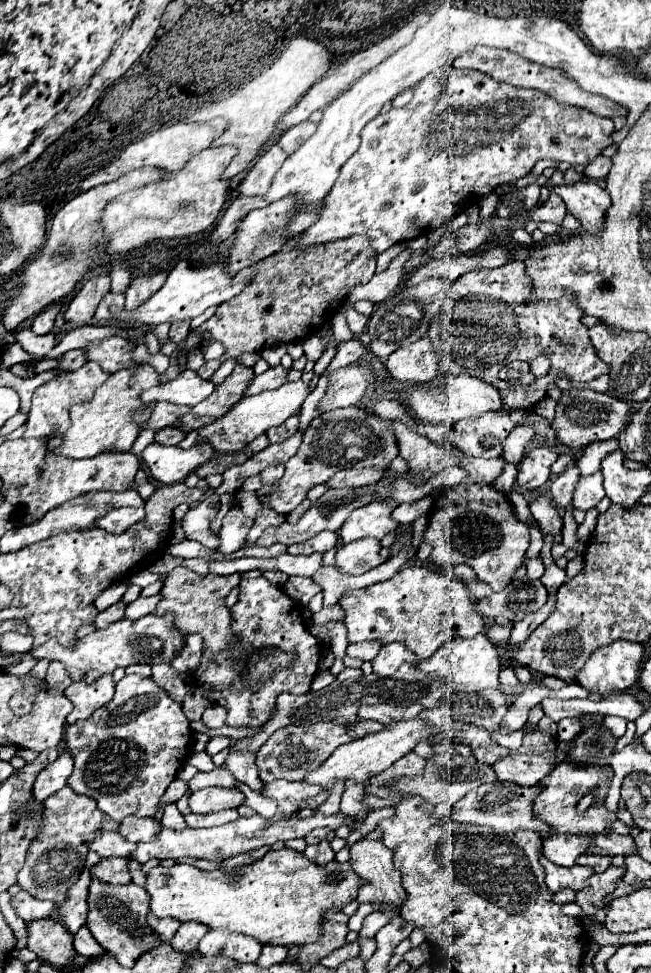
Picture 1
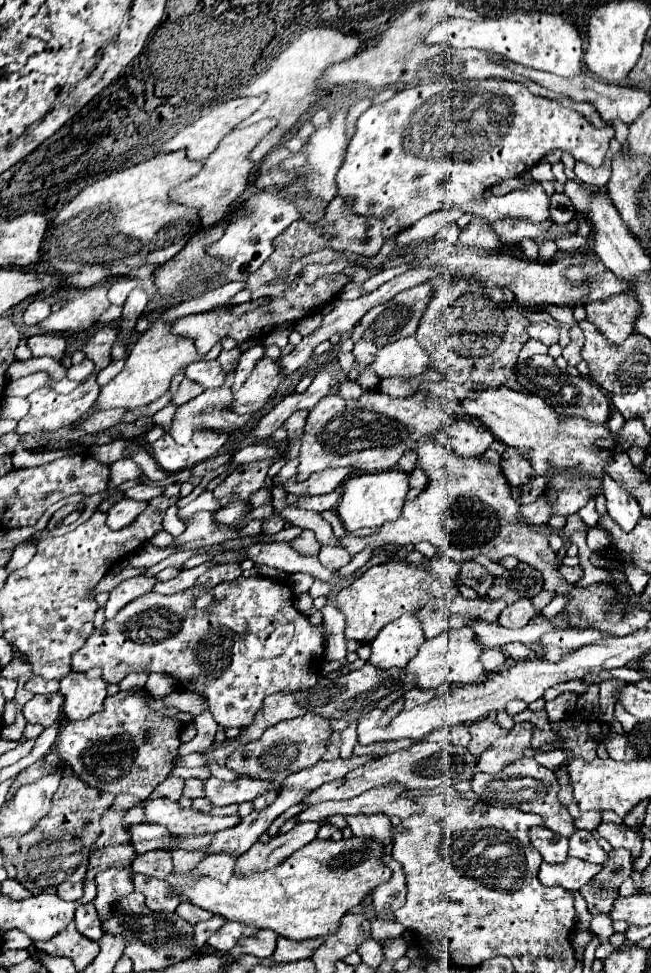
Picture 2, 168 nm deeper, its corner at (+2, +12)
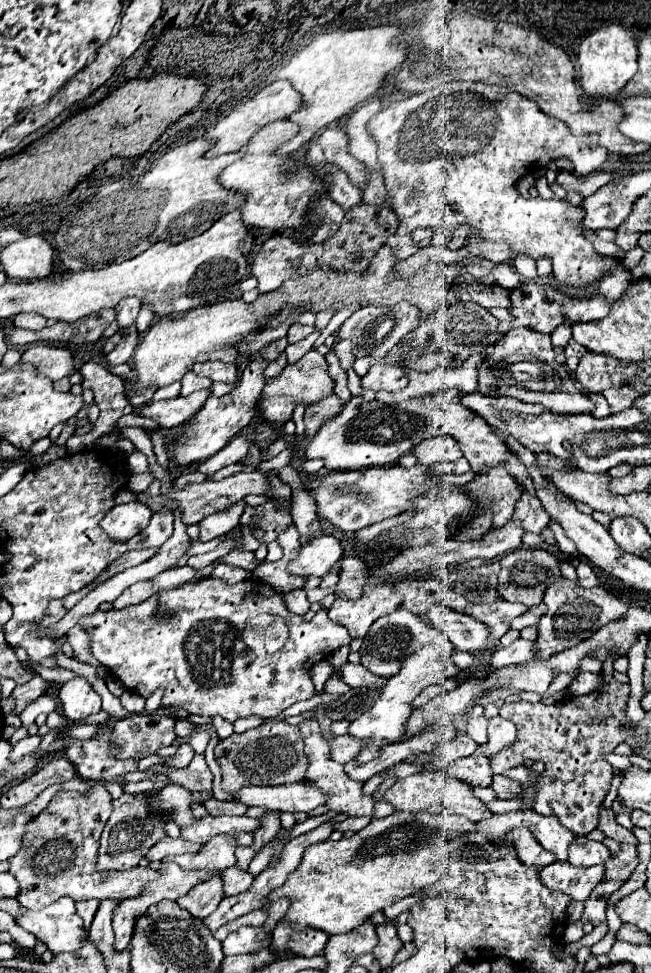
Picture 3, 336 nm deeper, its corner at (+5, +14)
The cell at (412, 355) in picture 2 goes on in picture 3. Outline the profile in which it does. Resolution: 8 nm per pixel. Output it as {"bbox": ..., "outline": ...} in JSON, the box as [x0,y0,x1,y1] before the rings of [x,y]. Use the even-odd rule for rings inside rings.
{"bbox":[361,359,407,391],"outline":[[[385,359],[375,361],[369,373],[361,379],[361,387],[371,391],[401,391],[405,385],[407,385],[407,377],[403,369],[385,363]]]}

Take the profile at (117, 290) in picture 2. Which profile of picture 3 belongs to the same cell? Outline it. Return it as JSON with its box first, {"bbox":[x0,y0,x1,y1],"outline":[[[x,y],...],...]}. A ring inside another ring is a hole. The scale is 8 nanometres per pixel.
{"bbox":[117,299,141,329],"outline":[[[125,299],[119,309],[117,309],[117,323],[119,323],[119,329],[123,327],[129,327],[135,323],[137,319],[137,313],[139,313],[139,307],[141,303],[137,299]]]}

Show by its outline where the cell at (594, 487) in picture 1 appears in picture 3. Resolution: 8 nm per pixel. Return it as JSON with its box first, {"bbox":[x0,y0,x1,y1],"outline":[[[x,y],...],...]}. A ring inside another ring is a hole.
{"bbox":[513,493,549,533],"outline":[[[523,493],[517,501],[517,509],[513,511],[515,521],[521,521],[521,529],[525,533],[541,533],[549,525],[549,515],[543,511],[539,499],[535,495]]]}

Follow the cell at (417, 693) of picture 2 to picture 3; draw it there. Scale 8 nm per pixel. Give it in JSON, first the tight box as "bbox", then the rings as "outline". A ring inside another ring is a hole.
{"bbox":[415,685,447,707],"outline":[[[431,685],[423,689],[421,693],[419,693],[419,697],[415,699],[415,707],[421,707],[421,705],[425,705],[427,701],[431,701],[431,699],[435,699],[435,697],[439,697],[441,693],[447,693],[447,689],[443,687],[443,685]]]}

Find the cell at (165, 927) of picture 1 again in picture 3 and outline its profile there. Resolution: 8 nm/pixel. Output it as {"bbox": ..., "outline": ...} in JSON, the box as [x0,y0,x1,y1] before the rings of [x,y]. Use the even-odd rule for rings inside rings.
{"bbox":[9,785,157,909],"outline":[[[95,785],[89,793],[61,791],[49,807],[29,821],[25,837],[21,837],[21,851],[9,859],[9,873],[19,881],[19,903],[25,909],[43,909],[53,901],[69,895],[73,901],[81,899],[129,899],[137,897],[143,885],[157,879],[157,871],[149,867],[135,867],[129,871],[101,873],[97,869],[97,851],[101,831],[113,811],[111,795],[103,785]]]}

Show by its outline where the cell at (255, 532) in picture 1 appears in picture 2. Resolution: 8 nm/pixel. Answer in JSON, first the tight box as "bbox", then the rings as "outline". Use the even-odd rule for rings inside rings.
{"bbox":[250,487,272,507],"outline":[[[262,487],[262,489],[254,491],[254,493],[252,493],[252,497],[250,497],[250,503],[252,503],[254,507],[260,507],[260,505],[268,505],[270,501],[272,501],[272,495],[270,495],[270,491],[268,491],[266,487]]]}

